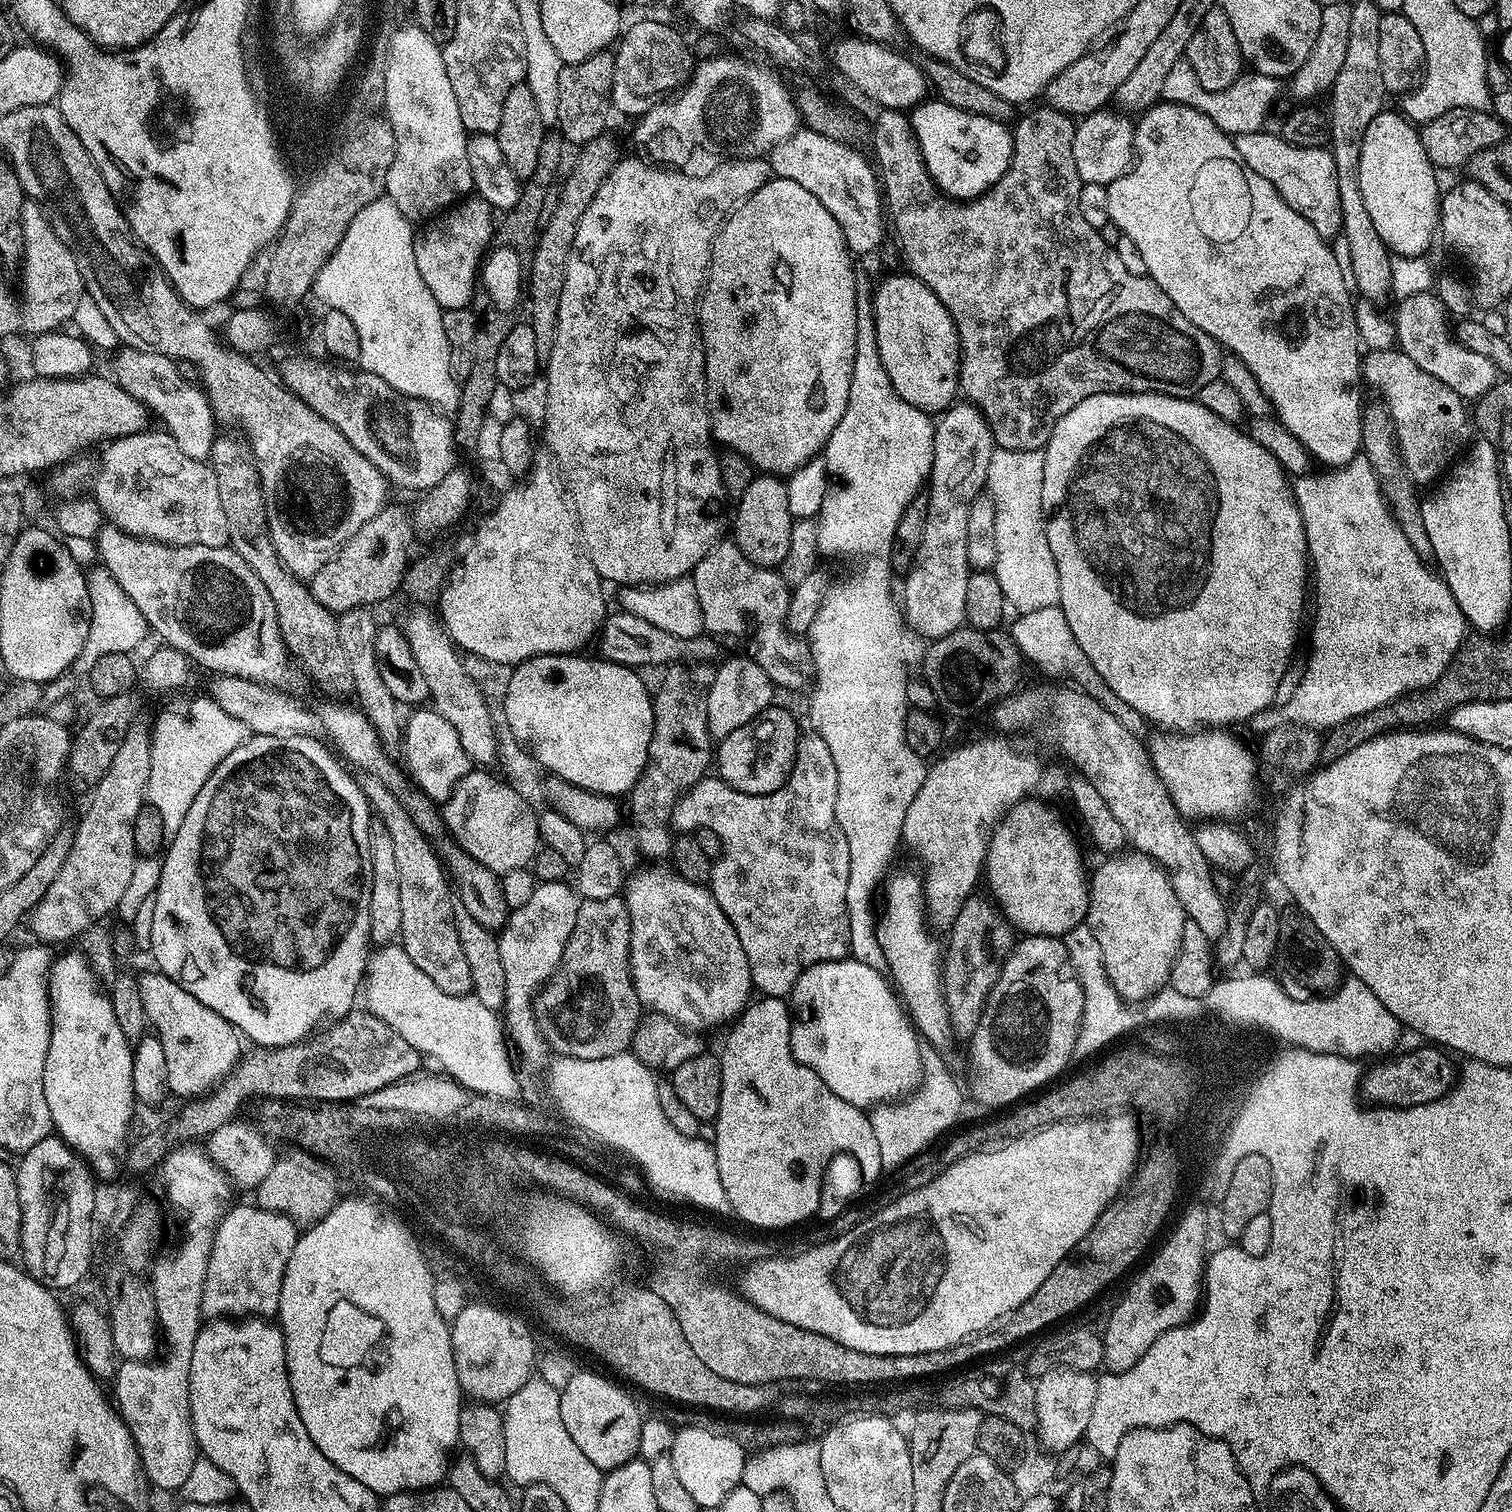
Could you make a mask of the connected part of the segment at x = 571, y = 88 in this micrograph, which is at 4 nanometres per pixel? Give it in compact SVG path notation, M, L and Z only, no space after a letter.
M605 50L590 54L582 62L565 64L558 74L558 131L569 145L583 146L598 138L607 128L608 112L612 108L615 55Z

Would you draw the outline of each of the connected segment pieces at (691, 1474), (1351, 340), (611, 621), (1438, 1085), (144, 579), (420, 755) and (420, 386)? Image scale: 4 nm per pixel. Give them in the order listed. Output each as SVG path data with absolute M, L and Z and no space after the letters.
M704 1427L680 1428L673 1438L673 1448L670 1455L674 1462L676 1473L678 1473L678 1478L686 1486L686 1491L694 1498L697 1509L714 1508L716 1510L721 1507L727 1494L741 1485L746 1449L738 1446L738 1442L734 1442L734 1438L725 1436L723 1431L716 1430L716 1432L711 1432L710 1429Z
M1164 103L1153 104L1135 121L1134 163L1113 184L1107 185L1111 227L1113 229L1116 227L1120 236L1130 238L1138 246L1138 252L1142 254L1142 262L1146 262L1147 275L1152 277L1155 284L1162 286L1166 298L1174 302L1178 311L1186 314L1186 318L1190 318L1190 322L1194 322L1198 330L1206 330L1206 334L1217 340L1221 349L1246 362L1267 396L1269 405L1285 428L1298 437L1319 463L1321 460L1324 466L1341 468L1361 451L1362 345L1356 325L1354 296L1346 286L1346 282L1342 282L1342 270L1338 270L1338 258L1334 258L1329 241L1323 240L1318 230L1314 230L1314 226L1310 226L1310 222L1306 222L1302 214L1294 211L1280 197L1278 190L1274 190L1274 186L1270 186L1270 182L1262 178L1262 174L1254 174L1254 170L1250 170L1250 166L1242 162L1242 154L1238 154L1235 139L1229 133L1223 132L1208 113L1200 111L1191 103L1188 103L1189 105Z
M623 610L609 615L604 621L603 628L598 633L598 645L602 651L603 659L612 661L613 664L625 664L627 668L645 670L651 664L667 666L681 662L708 662L713 658L717 641L701 634L694 638L678 638L674 634L666 634L666 630L658 630L646 618L634 618L634 614Z
M1424 1047L1428 1048L1416 1048L1405 1056L1396 1054L1391 1058L1384 1058L1373 1063L1376 1065L1362 1076L1363 1099L1365 1101L1368 1099L1372 1103L1369 1105L1379 1106L1384 1110L1413 1108L1419 1104L1429 1104L1435 1100L1445 1099L1449 1095L1448 1087L1452 1084L1452 1064L1447 1060L1449 1057L1439 1047Z
M104 526L101 528L99 535L94 540L94 545L100 551L99 559L105 568L110 570L110 574L114 574L116 581L122 586L122 590L126 590L126 594L134 602L134 606L138 606L138 610L142 610L142 618L146 618L149 629L153 633L156 632L161 636L163 643L169 648L178 650L182 655L187 656L193 665L201 664L204 668L209 668L212 674L221 676L236 676L239 672L274 672L274 670L282 670L282 646L284 639L280 633L280 626L276 621L276 611L274 610L274 602L270 602L270 594L266 590L266 586L262 586L262 582L258 578L258 574L254 574L254 570L246 562L246 558L242 558L242 554L238 554L232 547L219 548L218 546L202 546L201 544L159 544L156 540L140 540L137 536L127 536L125 532L119 528Z
M428 706L417 707L413 712L416 713L409 720L407 717L402 728L403 763L406 765L407 775L411 783L433 802L446 801L466 778L466 774L473 771L474 765L462 748L462 738L458 738L458 730L454 730L454 726L450 726L450 722L442 718L442 714Z
M387 198L375 200L370 202L370 206L362 206L362 210L358 210L358 214L354 214L354 222L350 222L338 250L332 252L331 258L327 260L322 266L322 270L316 275L316 280L312 283L312 292L324 303L323 307L325 309L340 310L354 322L354 327L358 330L358 339L361 342L361 354L358 364L363 371L378 374L385 382L407 396L426 400L444 410L449 410L448 408L452 408L451 410L459 409L461 385L450 370L450 346L446 342L446 334L442 330L442 310L438 306L438 302L434 302L434 294L430 294L430 290L426 290L426 282L422 282L422 274L418 274L418 262L414 262L413 221L406 219L402 214L402 210L398 210L398 206L394 206L392 200Z

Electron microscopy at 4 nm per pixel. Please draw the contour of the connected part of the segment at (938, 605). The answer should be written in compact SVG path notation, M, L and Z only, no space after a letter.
M971 402L953 403L935 421L932 473L926 481L928 509L926 530L904 580L902 615L907 627L929 641L942 638L965 623L966 582L970 575L968 562L968 523L974 498L985 491L994 451L988 420Z

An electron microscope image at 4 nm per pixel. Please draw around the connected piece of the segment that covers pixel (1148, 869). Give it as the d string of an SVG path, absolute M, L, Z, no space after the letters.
M1113 855L1090 876L1087 927L1102 946L1104 969L1125 1002L1155 997L1169 983L1186 919L1164 869L1148 856Z

